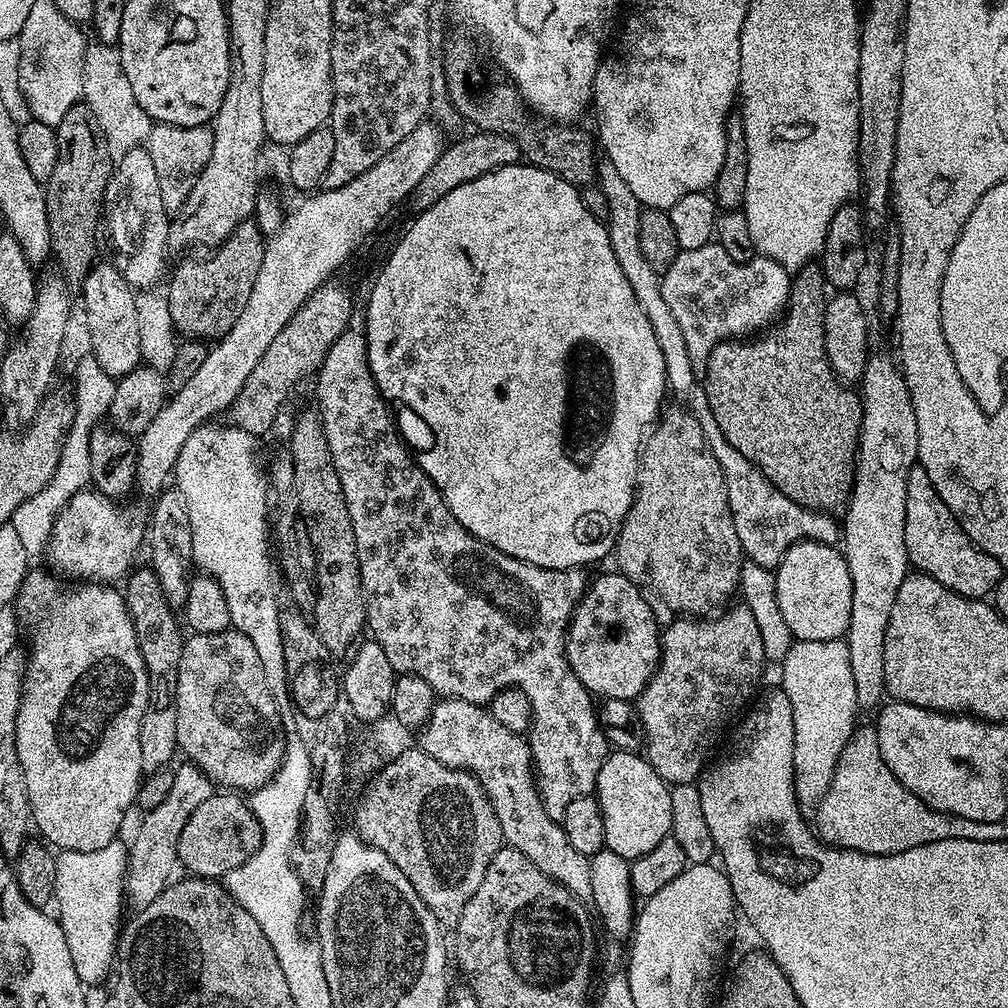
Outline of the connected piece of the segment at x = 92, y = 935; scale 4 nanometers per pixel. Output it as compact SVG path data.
M120 842L102 846L93 852L65 852L56 856L55 899L60 900L58 919L74 958L74 970L85 986L100 984L114 968L118 937L122 931L120 907L126 904L128 849Z

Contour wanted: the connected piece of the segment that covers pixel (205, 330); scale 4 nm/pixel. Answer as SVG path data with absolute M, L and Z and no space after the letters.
M255 219L245 220L221 244L204 254L208 256L201 260L184 260L173 272L171 269L166 297L173 326L181 337L215 342L226 335L234 322L238 322L238 314L246 310L246 298L250 298L250 290L254 290L254 278L258 278L258 269L262 266L265 243L266 237L256 225Z

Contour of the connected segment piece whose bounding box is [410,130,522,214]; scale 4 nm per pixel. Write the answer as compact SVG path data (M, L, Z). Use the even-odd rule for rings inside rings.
M472 130L469 133L469 136L464 136L453 144L451 141L438 158L438 162L430 166L430 174L426 174L422 182L418 182L410 197L413 213L425 212L430 206L434 206L434 202L438 202L438 198L443 198L444 195L450 194L450 190L462 186L462 182L474 182L474 178L482 178L482 174L490 174L502 166L521 163L520 148L515 140L510 139L506 134L479 130Z

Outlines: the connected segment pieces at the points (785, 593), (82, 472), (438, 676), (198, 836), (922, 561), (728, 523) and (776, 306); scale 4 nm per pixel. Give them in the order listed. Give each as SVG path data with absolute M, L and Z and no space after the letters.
M803 540L800 544L790 546L790 550L786 550L782 562L774 571L778 610L782 618L786 618L786 626L790 626L796 640L838 640L847 633L850 622L852 583L850 570L844 561L844 553L839 547L822 544L818 540Z
M85 354L76 366L76 396L74 395L72 422L64 436L59 464L52 475L52 480L39 495L22 502L10 521L30 558L36 558L36 555L39 553L41 555L47 549L56 519L60 515L61 509L68 504L70 498L85 491L91 485L90 434L107 417L115 392L115 385L108 383L107 386L106 383L108 383L106 377L96 360L91 355Z
M349 330L342 333L330 346L326 358L322 362L320 371L315 373L316 401L315 407L320 413L322 430L326 436L326 446L330 452L332 465L340 479L342 494L346 498L346 510L350 510L350 522L354 525L354 542L358 542L358 566L362 570L362 586L366 597L368 619L366 621L367 631L371 639L386 650L386 658L390 658L390 666L394 666L397 674L405 676L414 674L424 681L430 682L430 686L436 691L437 697L450 700L465 700L471 704L487 706L492 703L494 694L498 694L507 688L517 688L530 698L532 707L532 727L526 733L526 739L532 751L532 762L536 773L536 788L540 791L542 806L546 806L546 812L550 818L563 821L566 814L566 806L574 802L574 798L593 795L596 791L596 779L598 770L602 770L602 762L608 756L610 745L604 736L604 729L600 727L600 718L597 705L591 692L578 682L574 670L570 666L568 656L564 652L564 641L568 639L568 623L572 620L572 611L584 597L590 583L583 567L578 568L543 568L534 566L530 562L522 562L510 554L502 554L494 546L482 542L446 506L442 494L436 489L436 483L420 469L417 457L413 455L400 433L396 430L393 409L389 401L380 395L380 387L374 382L370 362L368 361L368 339L364 337L363 331Z
M216 790L182 826L182 838L178 838L178 858L183 871L196 878L222 878L230 870L245 864L260 848L262 830L258 818L252 812L251 803L243 795L232 790Z
M914 467L908 472L906 478L906 550L908 551L908 563L917 573L934 578L942 582L950 590L954 590L960 596L968 596L971 600L979 600L987 597L996 588L1000 581L1002 569L1000 563L990 554L986 554L976 546L962 530L962 526L954 518L950 506L938 498L938 494L932 489L930 474L922 467Z
M665 407L654 427L647 433L640 453L640 471L632 505L616 536L615 556L615 567L626 578L635 580L649 593L656 592L657 598L666 607L688 618L715 613L737 595L742 553L738 530L734 530L724 471L722 466L718 466L718 458L714 458L702 428L687 407Z
M715 242L698 246L698 250L679 252L661 275L660 285L662 298L666 298L666 306L670 306L682 329L686 351L696 373L703 373L713 350L724 340L748 338L765 331L783 313L792 295L792 281L793 277L778 262L759 254L753 256L750 262L734 262L734 258L730 258L730 254L726 254L726 250Z

